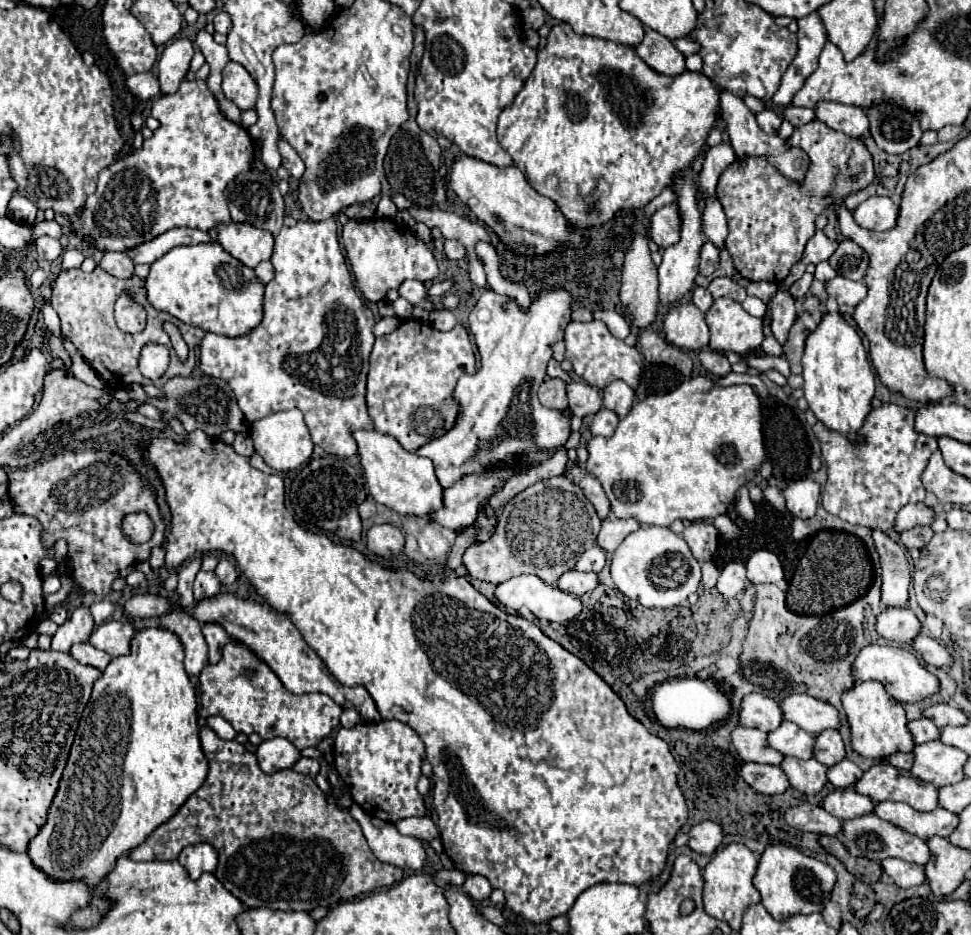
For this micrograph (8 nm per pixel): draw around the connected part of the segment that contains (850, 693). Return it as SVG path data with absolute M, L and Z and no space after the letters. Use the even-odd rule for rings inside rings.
M857 681L851 689L845 689L845 693L841 695L841 701L843 701L847 721L851 727L851 745L863 757L887 759L889 755L893 755L897 751L911 751L915 747L913 735L907 729L909 721L905 717L905 709L897 699L893 699L885 691L883 683Z

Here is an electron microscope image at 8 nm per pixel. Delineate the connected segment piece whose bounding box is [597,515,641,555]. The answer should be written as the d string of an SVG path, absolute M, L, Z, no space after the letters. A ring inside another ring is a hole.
M609 515L603 521L603 525L601 525L601 531L599 531L599 537L597 537L597 545L611 555L623 543L623 539L629 533L637 531L639 527L641 525L639 525L639 521L635 517L631 517L631 519L617 519L617 517Z

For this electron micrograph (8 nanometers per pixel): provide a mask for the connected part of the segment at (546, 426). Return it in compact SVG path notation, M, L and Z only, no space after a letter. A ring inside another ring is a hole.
M563 287L537 291L527 311L521 311L513 297L499 295L493 289L483 291L469 315L481 367L473 375L461 377L455 387L455 397L461 403L459 419L441 439L415 451L433 461L443 489L473 471L473 467L497 463L505 455L533 455L533 461L539 465L567 441L569 421L563 413L543 407L537 391L547 375L553 345L563 339L563 331L571 321L571 305L573 295Z

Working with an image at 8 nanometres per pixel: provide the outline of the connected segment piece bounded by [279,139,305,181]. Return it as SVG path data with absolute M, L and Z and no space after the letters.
M279 139L279 151L281 151L281 157L283 157L283 167L291 173L291 177L295 181L299 181L305 173L305 163L297 155L297 151L293 151L293 147L289 143L285 143L285 139Z

